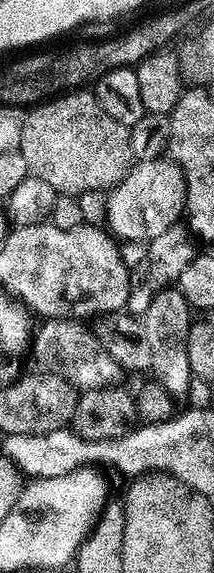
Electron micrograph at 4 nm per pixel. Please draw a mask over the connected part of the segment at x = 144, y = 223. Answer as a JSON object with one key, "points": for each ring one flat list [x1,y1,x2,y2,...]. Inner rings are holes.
{"points":[[169,157,135,162,126,176,109,192,105,226,115,240,143,243,183,218,186,210,186,182,178,164]]}

